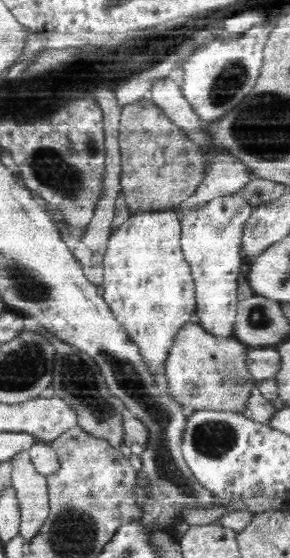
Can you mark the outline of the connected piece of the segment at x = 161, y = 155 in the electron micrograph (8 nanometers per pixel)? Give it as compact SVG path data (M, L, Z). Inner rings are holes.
M148 97L121 110L118 142L119 186L125 195L129 215L177 210L197 191L204 173L199 148Z

